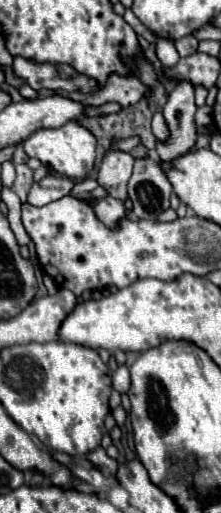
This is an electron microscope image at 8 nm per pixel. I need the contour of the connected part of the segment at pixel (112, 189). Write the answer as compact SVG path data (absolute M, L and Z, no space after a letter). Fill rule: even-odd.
M110 149L98 167L96 181L108 191L108 195L124 201L126 199L126 183L132 175L132 165L134 165L134 157L130 153Z

